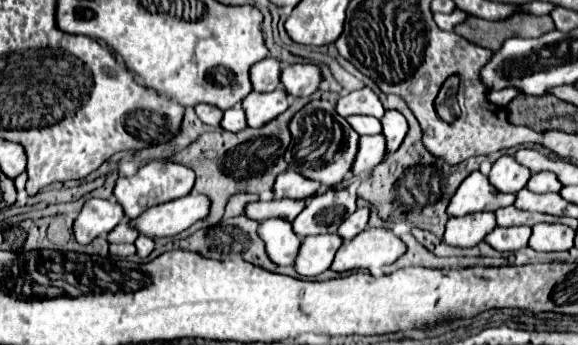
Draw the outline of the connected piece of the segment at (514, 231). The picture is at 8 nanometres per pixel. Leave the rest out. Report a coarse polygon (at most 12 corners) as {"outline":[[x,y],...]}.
{"outline":[[496,228],[484,240],[500,252],[528,246],[530,228]]}

